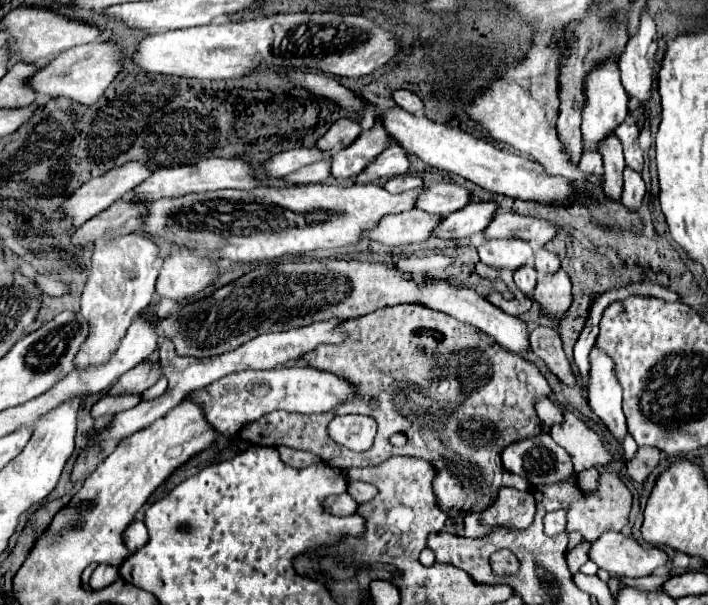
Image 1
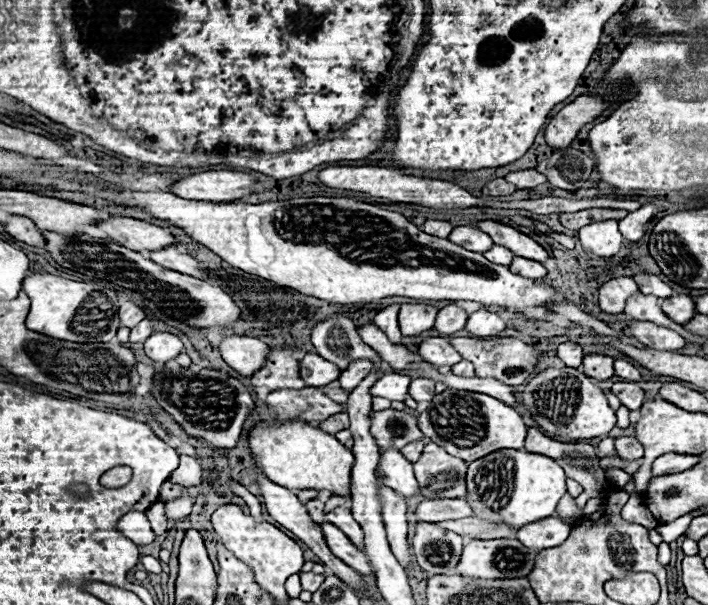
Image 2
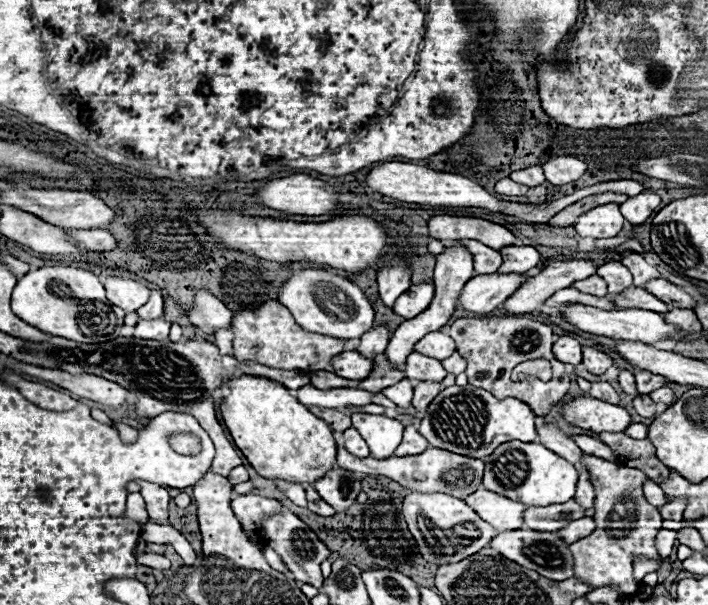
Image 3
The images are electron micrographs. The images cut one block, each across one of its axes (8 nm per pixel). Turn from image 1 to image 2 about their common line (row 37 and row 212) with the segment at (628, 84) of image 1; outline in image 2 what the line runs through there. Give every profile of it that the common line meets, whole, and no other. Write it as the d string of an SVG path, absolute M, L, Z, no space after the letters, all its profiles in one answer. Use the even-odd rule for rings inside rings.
M644 204L640 206L636 212L630 212L626 218L622 218L620 224L620 232L628 242L638 242L644 236L646 224L656 216L656 206L654 204Z

